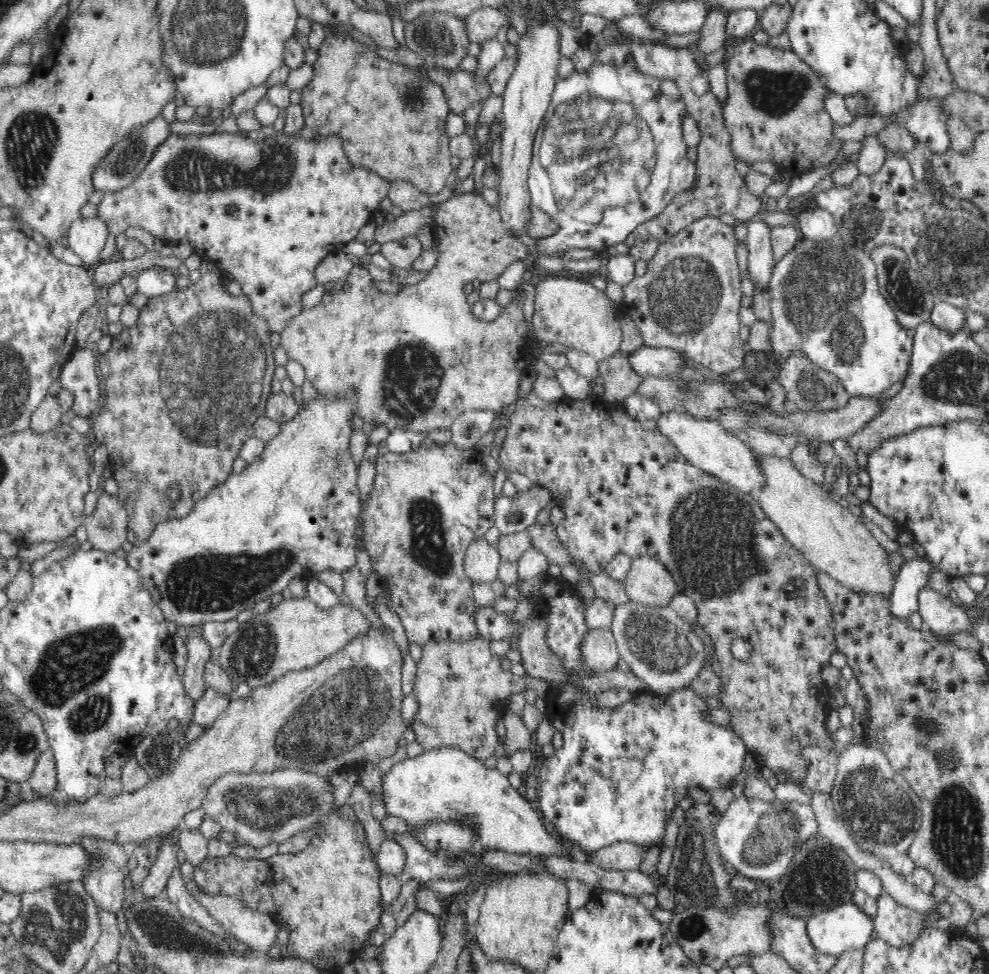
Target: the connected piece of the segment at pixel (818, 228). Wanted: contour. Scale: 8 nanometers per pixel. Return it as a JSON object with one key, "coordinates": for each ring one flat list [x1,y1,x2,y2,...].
{"coordinates":[[806,207,798,212,796,222,800,235,804,238,820,238,820,241,827,241,828,238,838,236,839,230,836,230,835,220,824,208]]}

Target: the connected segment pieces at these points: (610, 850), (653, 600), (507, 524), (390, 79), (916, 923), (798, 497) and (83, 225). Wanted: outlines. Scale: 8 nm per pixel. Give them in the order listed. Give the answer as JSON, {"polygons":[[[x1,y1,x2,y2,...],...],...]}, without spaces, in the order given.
{"polygons":[[[630,841,610,843,596,850,593,862,606,870,638,870,644,847]],[[656,557,632,559,623,584,630,601,649,605,655,610,669,608,672,598,679,594,673,576]],[[534,484,526,493,518,492,514,498,502,495,494,499,494,525,500,530,502,535,510,535,516,532,528,531,534,524,538,513,544,508,551,510,556,503,552,499,552,494,541,485]],[[326,32,326,40,320,46,320,56,314,64,314,78,302,90,302,110,306,124,314,132,322,137,339,138,345,156,357,168,370,169,391,182,410,181,428,195,446,188,446,180,453,170,448,168,451,152,448,148,449,137,444,129,451,106,442,85,418,67,407,67,383,59,374,49,350,36]],[[883,889,877,900,875,930,879,938,887,940,891,946,904,946,908,949,917,942,923,932,922,928,925,926,923,916,923,913,898,904]],[[759,456,759,460,769,485,753,496,759,500,764,515,776,524,788,542,812,563,816,571,828,574,852,593,890,599,896,580,890,574,888,552,866,525,821,489,820,484,805,478,791,457]],[[80,216,71,222,67,236,69,248,91,268,100,261,100,252,105,248,108,229,98,216]]]}

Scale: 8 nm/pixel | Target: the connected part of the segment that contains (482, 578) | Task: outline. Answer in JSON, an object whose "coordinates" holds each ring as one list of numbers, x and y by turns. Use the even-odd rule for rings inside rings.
{"coordinates":[[486,539,472,541,463,560,465,573,473,584,491,584,497,578,501,559,499,550]]}

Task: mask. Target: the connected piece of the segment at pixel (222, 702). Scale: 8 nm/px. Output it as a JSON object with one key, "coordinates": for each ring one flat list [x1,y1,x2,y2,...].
{"coordinates":[[207,686,202,698,194,702,192,722,195,727,202,730,214,724,220,713,228,708,230,700,224,693]]}

